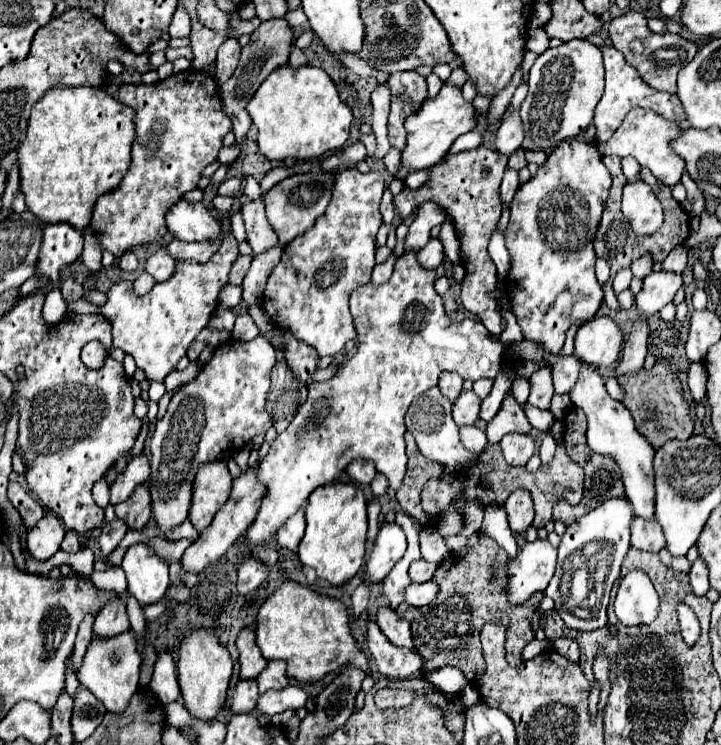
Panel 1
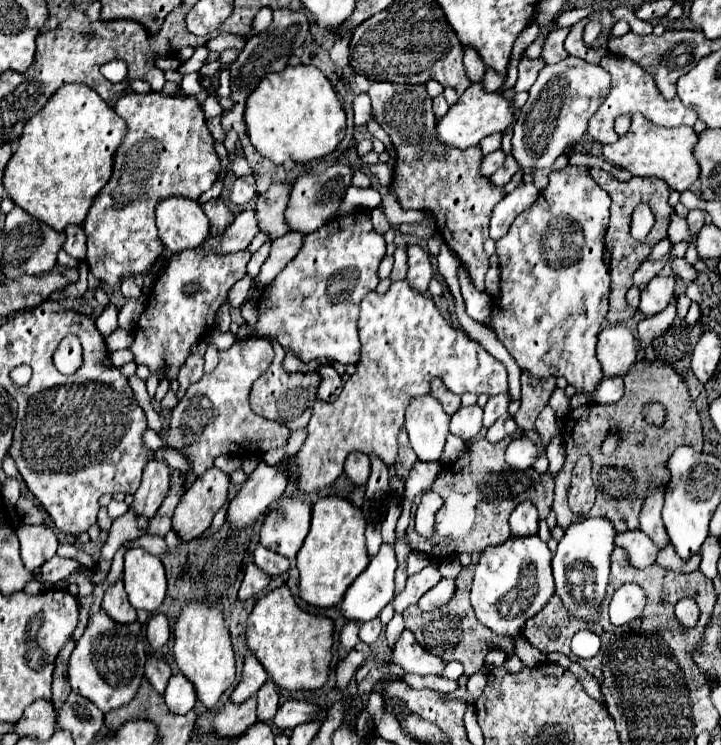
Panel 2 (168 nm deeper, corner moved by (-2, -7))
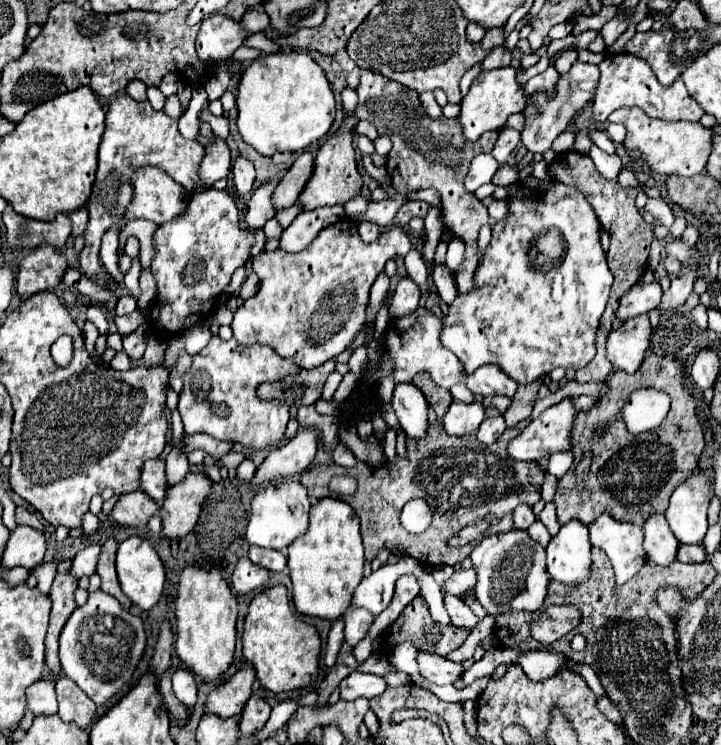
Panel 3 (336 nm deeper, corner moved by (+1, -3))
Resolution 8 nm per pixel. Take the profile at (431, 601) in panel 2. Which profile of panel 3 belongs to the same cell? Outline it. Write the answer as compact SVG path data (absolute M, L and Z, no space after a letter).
M474 568L470 570L460 570L460 572L454 572L442 586L444 592L448 594L454 594L454 596L460 596L462 592L466 592L468 588L474 588L476 584L476 574L474 574Z

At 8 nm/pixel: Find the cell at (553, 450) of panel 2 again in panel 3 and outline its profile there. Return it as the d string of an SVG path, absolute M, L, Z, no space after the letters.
M546 474L542 483L542 500L552 502L557 489L558 480L552 474Z

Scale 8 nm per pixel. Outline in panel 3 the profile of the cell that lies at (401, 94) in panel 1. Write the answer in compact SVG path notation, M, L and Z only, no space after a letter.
M364 70L360 76L360 84L356 88L358 92L358 108L356 118L368 120L376 126L380 136L388 136L392 140L392 150L388 154L386 170L392 178L392 188L396 194L388 200L372 202L364 214L362 220L376 222L378 226L388 226L394 214L400 210L400 206L408 200L408 194L424 188L434 188L440 192L440 208L442 208L442 224L444 232L460 238L466 244L464 264L456 272L458 292L470 292L474 286L474 272L478 268L478 230L490 222L488 208L482 200L478 200L472 192L464 190L464 178L468 174L470 160L476 154L492 152L496 142L496 132L482 134L476 142L466 142L460 130L460 124L454 118L454 124L446 124L442 118L430 118L418 98L416 90L408 90L406 86L400 86L398 82L392 82L384 78L382 74L374 74L370 70Z

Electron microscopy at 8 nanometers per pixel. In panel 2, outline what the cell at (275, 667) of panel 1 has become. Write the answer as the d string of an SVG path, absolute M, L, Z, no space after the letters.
M267 682L257 692L257 718L261 722L271 722L275 718L277 708L279 708L279 690L273 686L273 682Z

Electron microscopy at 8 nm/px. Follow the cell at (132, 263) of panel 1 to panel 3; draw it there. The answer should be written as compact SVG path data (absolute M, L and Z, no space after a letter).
M124 294L118 304L116 304L116 314L118 316L124 316L124 314L130 314L136 310L136 300L130 296L130 294Z

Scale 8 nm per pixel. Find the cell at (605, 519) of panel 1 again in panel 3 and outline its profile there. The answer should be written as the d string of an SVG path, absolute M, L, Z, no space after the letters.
M576 520L560 526L560 532L552 536L546 546L546 570L552 580L562 584L584 584L588 580L588 572L592 572L592 544L588 536L588 526Z

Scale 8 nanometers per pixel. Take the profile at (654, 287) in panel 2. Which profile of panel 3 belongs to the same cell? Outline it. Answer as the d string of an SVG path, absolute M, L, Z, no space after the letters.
M656 280L650 284L636 284L628 290L628 294L622 296L616 318L624 322L628 318L648 314L660 304L660 298L662 298L662 288Z

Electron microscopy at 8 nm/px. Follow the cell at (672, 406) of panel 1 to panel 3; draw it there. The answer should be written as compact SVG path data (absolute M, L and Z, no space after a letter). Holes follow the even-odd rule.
M648 350L644 362L634 374L614 372L610 376L610 392L590 410L578 412L572 428L572 454L580 456L584 450L592 450L592 468L586 484L574 478L574 472L568 470L564 478L558 478L556 490L556 508L558 522L566 524L568 520L580 520L592 524L604 510L608 510L618 522L644 524L648 516L656 512L664 512L668 506L668 498L680 486L686 476L698 466L698 458L704 448L704 432L700 428L696 416L696 402L692 394L684 386L684 368L668 358L656 356ZM640 388L656 388L664 390L672 398L672 408L668 418L654 432L632 434L620 422L618 414L628 400L628 394ZM598 424L606 424L606 428L598 434Z

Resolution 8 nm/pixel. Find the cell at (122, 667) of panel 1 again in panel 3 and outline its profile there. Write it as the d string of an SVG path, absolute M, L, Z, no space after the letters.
M100 590L90 592L88 602L76 608L60 634L60 664L64 674L96 704L108 706L134 682L134 672L146 648L144 624L126 612L116 598Z

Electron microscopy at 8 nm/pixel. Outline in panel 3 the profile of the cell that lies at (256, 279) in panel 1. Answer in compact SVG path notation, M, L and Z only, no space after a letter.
M342 206L318 208L318 210L302 210L294 222L280 236L280 250L284 252L300 252L304 250L322 228L344 218Z

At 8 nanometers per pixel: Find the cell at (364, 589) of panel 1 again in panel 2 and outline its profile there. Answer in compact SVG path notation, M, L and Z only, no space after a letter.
M347 622L345 628L341 630L341 636L339 636L339 662L347 658L347 654L351 652L351 648L357 644L357 630L359 630L359 624L357 622Z

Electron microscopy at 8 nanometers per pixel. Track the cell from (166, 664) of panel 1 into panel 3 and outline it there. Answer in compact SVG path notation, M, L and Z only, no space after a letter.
M178 668L172 674L172 688L176 698L184 704L184 706L194 706L196 704L196 678L192 672Z

